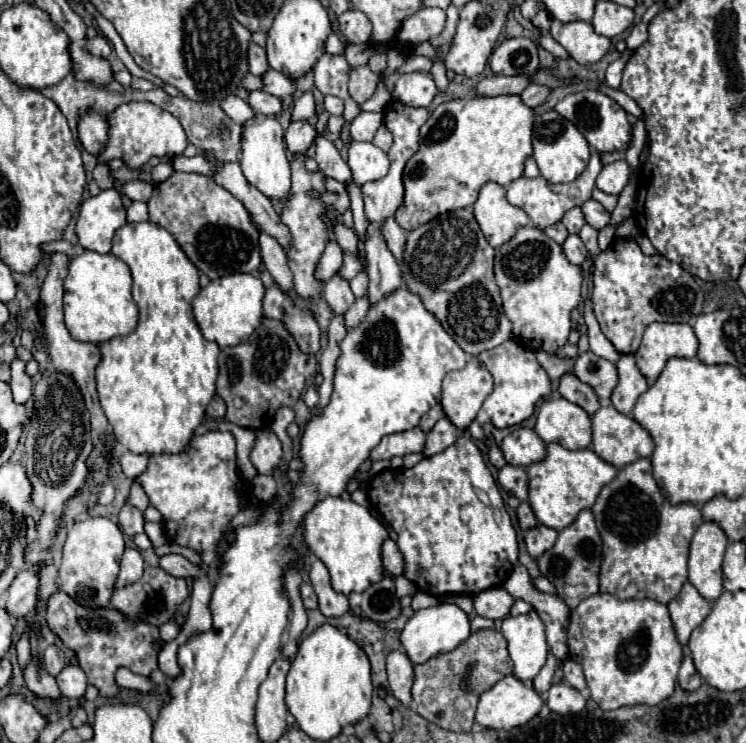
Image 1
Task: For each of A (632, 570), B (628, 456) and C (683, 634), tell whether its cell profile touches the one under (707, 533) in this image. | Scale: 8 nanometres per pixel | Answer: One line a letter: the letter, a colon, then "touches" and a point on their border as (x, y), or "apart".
A: touches (688, 551)
B: apart
C: touches (699, 592)

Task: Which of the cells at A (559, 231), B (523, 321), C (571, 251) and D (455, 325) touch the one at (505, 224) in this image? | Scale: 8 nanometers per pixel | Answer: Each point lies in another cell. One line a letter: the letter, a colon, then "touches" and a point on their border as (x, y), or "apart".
A: apart
B: touches (513, 236)
C: apart
D: touches (481, 230)

